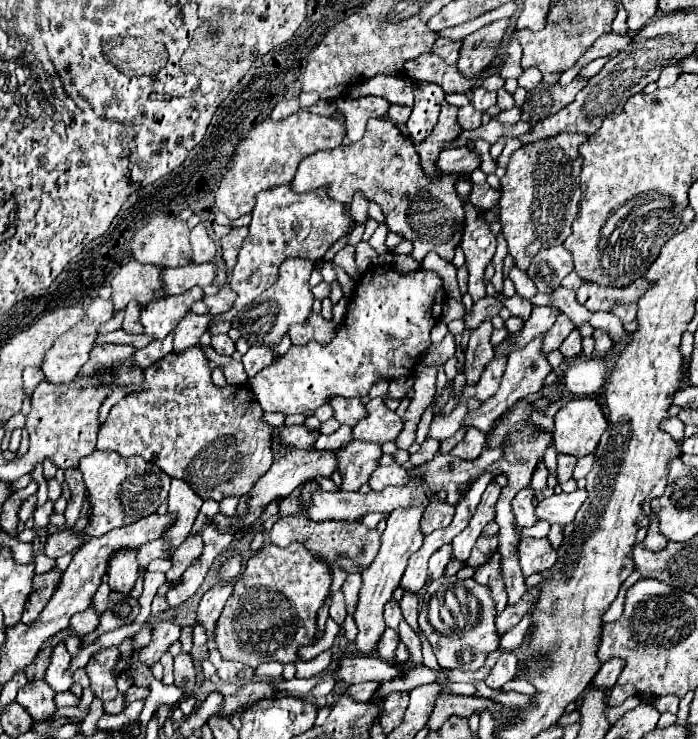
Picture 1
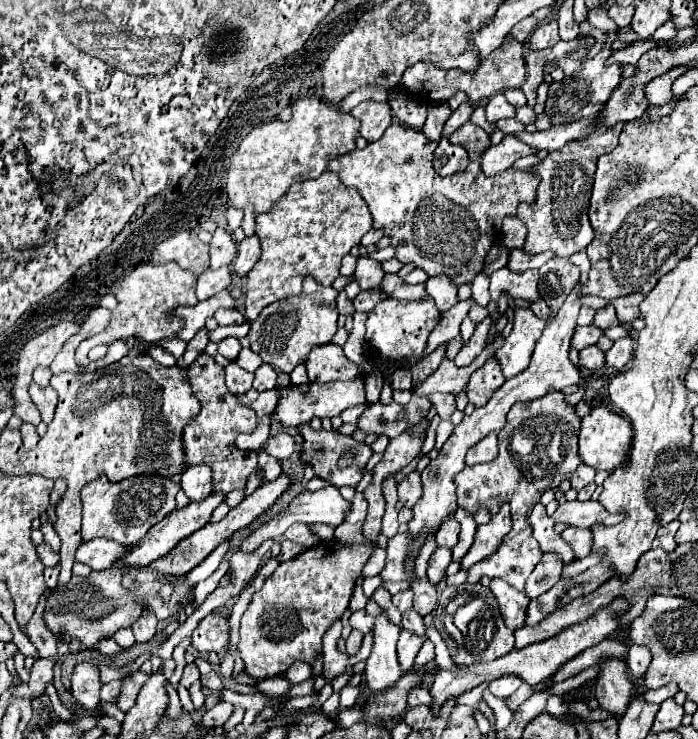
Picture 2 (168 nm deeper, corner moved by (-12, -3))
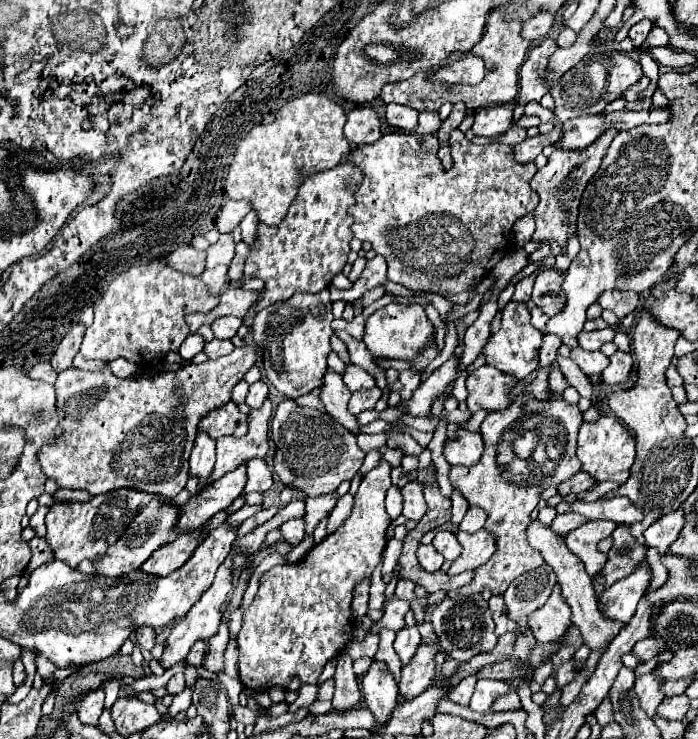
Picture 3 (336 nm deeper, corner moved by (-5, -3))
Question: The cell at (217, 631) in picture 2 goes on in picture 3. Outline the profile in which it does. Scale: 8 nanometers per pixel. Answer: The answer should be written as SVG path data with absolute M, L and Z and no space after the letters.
M199 641L199 643L195 643L193 647L191 647L191 651L189 651L189 655L187 655L187 663L189 665L193 665L193 667L201 667L203 665L203 659L205 659L205 643L203 641Z

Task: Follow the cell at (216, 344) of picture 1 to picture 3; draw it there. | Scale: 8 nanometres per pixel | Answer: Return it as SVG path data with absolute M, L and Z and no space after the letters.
M213 339L211 343L205 343L203 351L205 351L205 355L207 355L209 359L219 359L219 357L223 357L223 355L229 355L229 353L233 351L233 343L231 343L231 341Z

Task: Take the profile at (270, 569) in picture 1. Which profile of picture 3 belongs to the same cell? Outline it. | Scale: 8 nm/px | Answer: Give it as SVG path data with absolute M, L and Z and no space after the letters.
M383 459L363 477L351 515L333 535L327 535L297 565L279 565L261 575L259 591L245 609L243 629L237 635L239 679L247 689L287 689L293 677L301 683L317 683L325 665L353 641L353 587L371 577L387 545L387 527L391 525L385 511L385 495L391 487L389 473L391 467Z

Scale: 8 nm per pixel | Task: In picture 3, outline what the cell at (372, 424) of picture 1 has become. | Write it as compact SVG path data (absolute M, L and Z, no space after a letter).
M378 450L370 451L365 455L365 459L363 465L361 466L361 469L359 470L359 473L364 476L373 468L375 468L382 458L383 456Z

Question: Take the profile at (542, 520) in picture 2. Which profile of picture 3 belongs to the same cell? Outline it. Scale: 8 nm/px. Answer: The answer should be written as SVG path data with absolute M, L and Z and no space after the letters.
M533 521L533 523L529 525L527 537L529 537L529 545L533 545L533 547L543 555L545 563L553 567L553 571L555 571L555 575L557 575L557 583L559 583L561 589L563 589L563 597L565 597L565 601L569 603L569 607L571 607L571 611L573 611L571 623L573 623L575 627L579 627L579 631L581 631L581 635L583 635L583 641L585 641L593 651L605 647L605 643L611 641L611 639L617 635L617 631L621 631L621 627L625 627L625 623L617 623L617 621L605 619L605 615L601 615L601 611L597 609L595 591L593 591L593 587L591 587L591 581L593 581L593 579L587 575L587 571L585 571L583 563L579 561L579 557L573 555L573 553L567 549L567 545L565 545L561 539L557 539L557 535L555 535L549 527L545 527L541 521Z

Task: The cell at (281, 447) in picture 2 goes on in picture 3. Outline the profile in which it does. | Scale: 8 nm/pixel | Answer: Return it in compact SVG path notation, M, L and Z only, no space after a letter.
M269 407L251 409L249 419L249 431L243 437L221 437L217 439L217 463L213 467L213 475L209 477L209 483L213 479L223 477L229 471L235 471L241 463L245 463L251 457L265 457L269 449Z

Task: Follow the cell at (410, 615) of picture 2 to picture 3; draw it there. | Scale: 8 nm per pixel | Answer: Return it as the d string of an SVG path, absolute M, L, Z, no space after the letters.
M391 599L391 601L387 601L387 605L385 605L385 615L383 615L383 619L377 623L377 627L379 629L393 629L393 631L399 631L399 629L403 629L403 625L405 625L405 621L403 621L403 617L405 617L405 613L409 611L409 601L403 601L403 599Z

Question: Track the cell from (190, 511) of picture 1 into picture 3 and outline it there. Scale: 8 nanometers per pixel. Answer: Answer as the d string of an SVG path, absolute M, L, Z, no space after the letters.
M199 433L195 439L195 447L191 451L191 475L199 477L199 487L205 485L207 477L213 471L213 463L215 463L215 439L209 439L209 435Z

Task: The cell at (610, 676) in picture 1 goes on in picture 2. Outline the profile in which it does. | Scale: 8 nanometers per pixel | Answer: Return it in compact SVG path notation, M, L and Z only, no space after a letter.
M640 645L630 647L628 657L626 657L626 667L628 667L628 675L632 681L638 681L644 677L644 671L648 669L650 659L652 659L652 655L650 655L648 647L640 647Z

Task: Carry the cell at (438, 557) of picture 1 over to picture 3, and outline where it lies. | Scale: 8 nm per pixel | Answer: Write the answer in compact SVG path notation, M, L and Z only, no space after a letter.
M453 489L453 493L451 493L451 501L453 501L451 525L459 525L461 519L463 519L463 515L465 515L465 511L467 511L467 507L469 507L469 503L463 499L463 495L457 489Z

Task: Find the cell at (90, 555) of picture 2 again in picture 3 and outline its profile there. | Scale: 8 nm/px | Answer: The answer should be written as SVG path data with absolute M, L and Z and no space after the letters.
M151 499L147 505L143 505L143 511L137 515L137 519L133 519L133 523L129 523L127 531L123 531L119 541L109 547L107 555L101 561L95 561L97 571L107 577L117 577L117 575L125 575L129 571L139 569L149 559L149 555L153 551L157 551L157 547L175 541L177 535L173 535L173 527L177 525L179 513L181 511L177 505L169 503L169 507L161 507L161 503L157 503L157 499Z

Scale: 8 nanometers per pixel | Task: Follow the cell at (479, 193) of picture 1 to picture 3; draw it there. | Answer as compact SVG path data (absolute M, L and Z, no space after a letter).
M455 129L451 133L451 155L453 155L453 167L449 171L443 169L439 157L437 157L437 139L435 135L417 135L417 133L401 133L401 131L395 131L395 133L387 133L383 135L381 139L377 139L373 145L361 145L357 147L357 151L351 151L349 155L349 161L355 163L357 167L363 169L365 173L365 179L361 183L361 187L357 189L355 193L355 207L349 209L349 215L355 219L353 223L353 233L359 241L369 241L369 243L377 243L377 253L383 255L387 259L387 267L389 267L389 279L393 283L401 283L405 285L407 289L411 291L431 291L431 293L461 293L461 291L469 291L477 281L483 281L491 269L503 259L503 257L495 257L499 253L505 253L507 245L511 249L511 229L513 229L513 223L531 213L539 199L537 199L537 193L529 187L529 181L533 179L537 167L533 161L529 163L517 163L513 159L513 147L511 145L505 145L505 143L493 143L493 145L473 145L471 141L465 139L465 135Z

